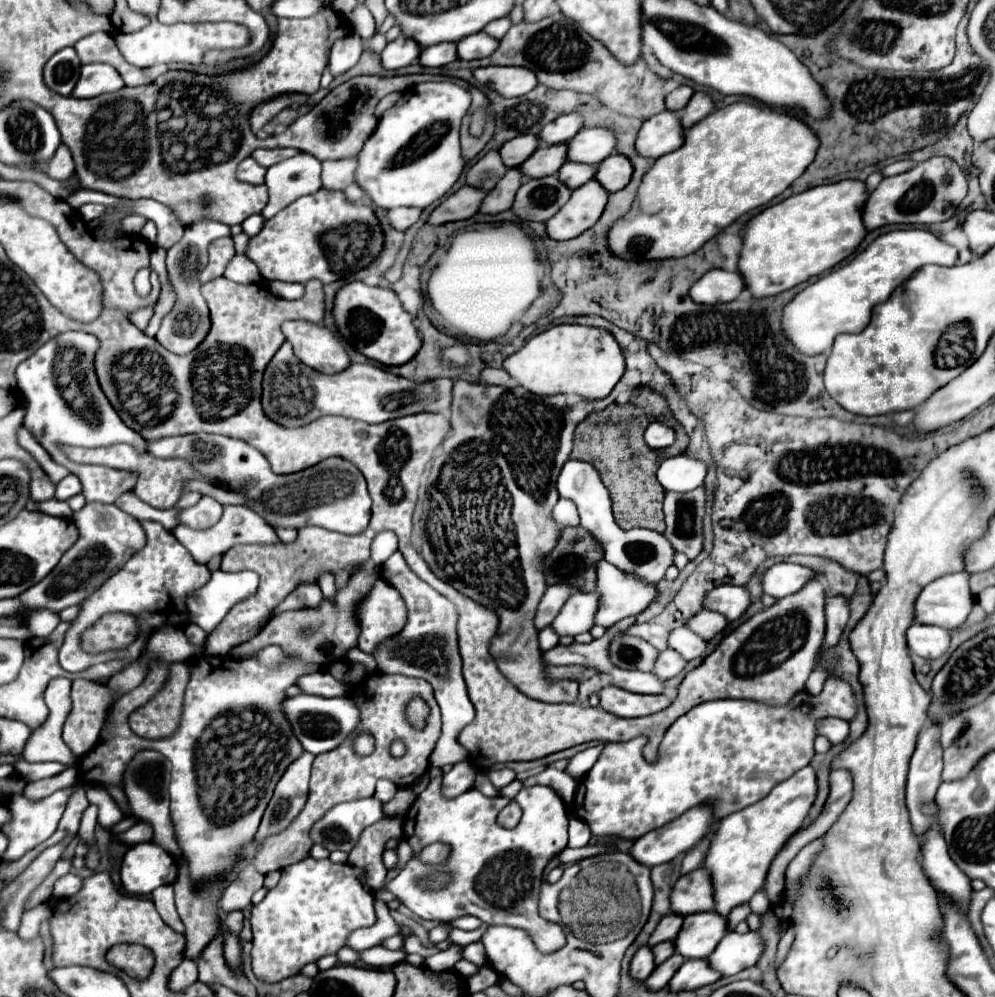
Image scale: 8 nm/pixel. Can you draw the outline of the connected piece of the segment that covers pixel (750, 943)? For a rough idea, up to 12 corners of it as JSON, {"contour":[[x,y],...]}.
{"contour":[[732,931],[706,961],[722,977],[752,967],[764,945],[756,931]]}

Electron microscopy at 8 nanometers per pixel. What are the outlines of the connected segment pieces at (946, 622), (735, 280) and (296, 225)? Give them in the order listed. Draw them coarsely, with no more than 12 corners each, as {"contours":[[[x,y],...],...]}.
{"contours":[[[970,573],[938,577],[916,599],[916,619],[958,629],[970,615]],[[712,269],[690,287],[704,305],[734,301],[744,289],[736,271]],[[320,189],[250,237],[268,281],[332,283],[382,249],[374,209]]]}

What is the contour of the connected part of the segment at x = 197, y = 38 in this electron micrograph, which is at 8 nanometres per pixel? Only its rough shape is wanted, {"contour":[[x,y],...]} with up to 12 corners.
{"contour":[[160,25],[114,35],[126,61],[200,63],[248,43],[242,25]]}

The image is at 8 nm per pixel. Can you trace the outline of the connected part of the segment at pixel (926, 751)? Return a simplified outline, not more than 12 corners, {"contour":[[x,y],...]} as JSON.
{"contour":[[928,723],[910,759],[906,805],[916,835],[930,823],[920,805],[936,797],[940,723]]}

